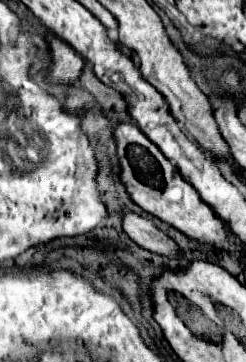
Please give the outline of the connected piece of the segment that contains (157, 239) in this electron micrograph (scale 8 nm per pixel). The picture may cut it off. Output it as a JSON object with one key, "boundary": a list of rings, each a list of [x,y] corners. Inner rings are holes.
{"boundary":[[[130,210],[122,212],[122,228],[138,246],[142,246],[150,252],[156,252],[156,254],[162,254],[168,258],[176,258],[180,254],[178,246],[164,232],[160,232],[150,220],[146,220]]]}

